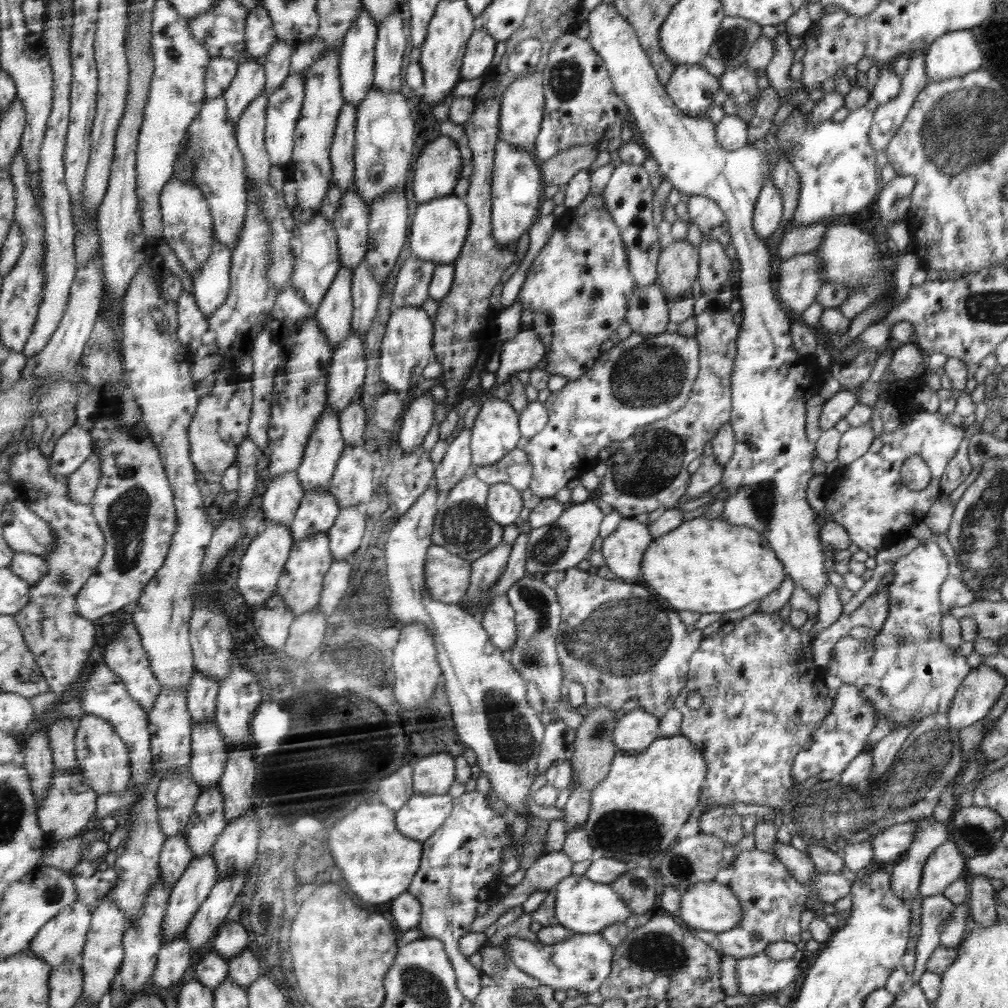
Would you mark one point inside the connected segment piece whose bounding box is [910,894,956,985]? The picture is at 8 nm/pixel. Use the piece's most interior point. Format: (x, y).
(936, 910)

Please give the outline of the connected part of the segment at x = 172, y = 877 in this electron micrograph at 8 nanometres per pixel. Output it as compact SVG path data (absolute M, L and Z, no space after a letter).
M186 830L166 838L159 858L159 874L168 887L173 888L178 883L193 856Z

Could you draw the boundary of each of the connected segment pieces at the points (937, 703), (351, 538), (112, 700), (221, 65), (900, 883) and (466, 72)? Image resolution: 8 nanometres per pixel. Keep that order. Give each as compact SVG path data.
M929 541L919 545L917 548L914 548L912 552L908 552L905 556L897 558L891 571L893 572L893 580L891 580L886 586L889 592L890 612L888 613L887 620L883 624L882 629L879 630L879 633L875 637L869 640L855 639L850 635L842 637L838 644L835 645L834 656L831 658L830 664L826 666L823 672L830 672L831 674L839 676L843 683L845 682L846 684L857 686L868 699L871 699L871 702L875 705L875 709L879 710L879 718L889 718L892 722L891 730L896 730L899 726L908 726L911 722L918 724L924 717L930 716L936 712L941 712L942 714L948 713L953 698L956 696L958 687L962 684L964 677L970 674L972 668L971 666L968 666L967 657L962 656L962 654L952 646L944 646L941 639L941 620L944 610L941 608L939 601L939 592L942 583L946 580L946 577L949 574L948 559L946 559L946 555L942 553L938 544L934 541Z
M364 506L340 508L335 524L327 532L333 561L344 560L356 553L366 532L366 519Z
M94 662L92 673L88 675L86 682L84 682L84 688L80 692L79 704L87 715L94 714L107 719L112 723L112 726L115 726L115 730L124 742L127 742L127 746L131 750L133 777L130 787L144 787L148 781L148 771L152 766L147 713L139 707L138 702L129 697L120 677L114 674L114 671L110 670L105 662Z
M211 58L207 66L206 100L223 96L236 77L238 63L236 58Z
M934 816L913 823L916 824L917 832L910 848L900 861L890 867L893 872L893 890L906 901L912 901L916 896L926 859L950 839L950 826L936 822Z
M476 27L474 35L467 42L466 56L463 58L462 80L482 77L482 72L492 64L496 50L496 38L487 30Z

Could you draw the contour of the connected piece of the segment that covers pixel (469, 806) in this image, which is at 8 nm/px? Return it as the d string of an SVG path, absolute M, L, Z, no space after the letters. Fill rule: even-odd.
M465 792L462 796L454 799L454 808L451 810L451 815L447 819L447 822L444 822L443 826L440 826L439 830L436 830L436 833L432 834L427 841L424 841L424 852L422 856L422 864L419 865L419 870L415 874L414 880L411 882L411 887L408 889L409 894L418 898L422 903L422 920L419 922L419 926L417 927L421 934L425 937L432 937L440 939L440 942L443 942L443 945L446 947L447 955L451 958L452 966L455 966L456 971L456 982L458 985L458 990L464 995L466 1000L470 1000L471 1002L475 1000L476 997L479 996L480 992L480 972L474 968L466 958L464 958L464 954L460 951L459 942L460 940L471 932L472 922L474 922L477 917L478 904L480 902L488 901L492 898L490 892L494 890L494 880L496 880L496 876L498 876L498 868L500 868L500 864L502 864L502 850L506 848L506 846L510 846L513 848L513 854L515 857L521 855L523 852L523 847L520 850L519 854L514 852L514 842L512 842L512 838L510 838L510 834L506 834L506 826L508 826L508 820L502 816L502 814L494 814L494 810L488 806L488 802L486 802L486 798L482 796L482 794L478 794L478 792Z

